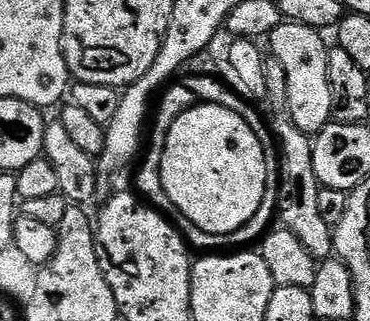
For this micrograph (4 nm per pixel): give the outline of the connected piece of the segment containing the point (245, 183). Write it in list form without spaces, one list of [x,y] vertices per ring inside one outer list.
[[[196,104],[172,128],[166,137],[162,149],[162,162],[158,171],[164,184],[164,192],[168,192],[168,200],[196,228],[209,234],[231,234],[243,230],[260,208],[266,191],[268,168],[264,164],[264,152],[267,147],[258,139],[251,123],[223,106]]]

